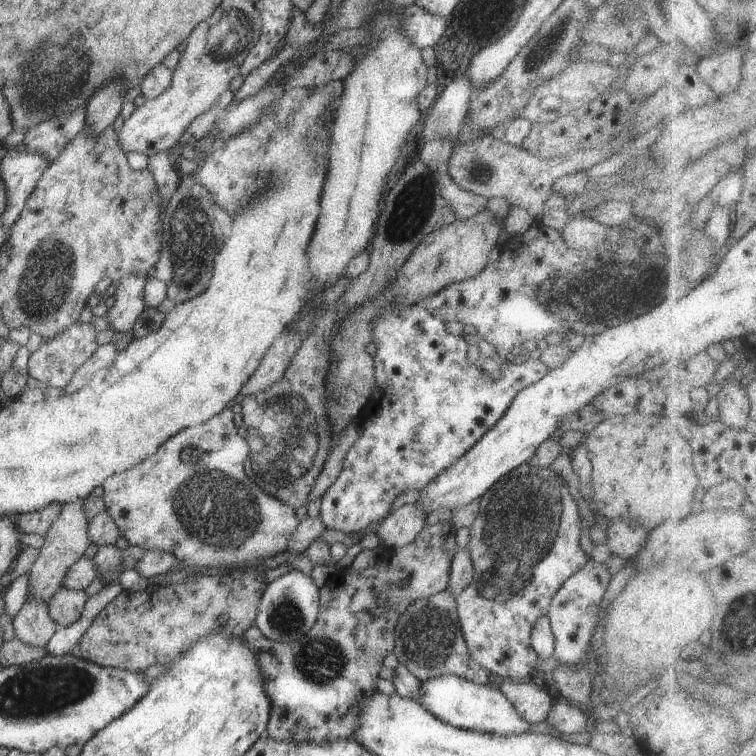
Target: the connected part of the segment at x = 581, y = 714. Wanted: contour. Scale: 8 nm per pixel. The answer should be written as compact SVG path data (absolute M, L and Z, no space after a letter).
M569 702L555 703L544 724L560 734L578 734L585 730L589 715Z

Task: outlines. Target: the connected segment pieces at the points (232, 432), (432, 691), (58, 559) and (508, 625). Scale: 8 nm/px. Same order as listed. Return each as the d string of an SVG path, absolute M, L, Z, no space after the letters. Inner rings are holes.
M226 407L224 412L219 412L215 417L209 418L205 423L188 427L177 432L170 437L158 450L147 459L144 459L136 466L129 468L121 473L109 476L102 484L104 496L102 500L105 504L105 511L119 528L120 536L126 538L129 544L134 547L147 550L162 551L172 553L178 561L198 566L198 568L222 568L222 566L234 566L252 559L271 559L280 553L286 553L289 548L288 543L295 533L296 527L300 522L296 517L295 508L282 502L279 498L268 494L257 482L254 482L245 471L243 462L249 453L249 442L240 436L233 421L232 409Z
M442 675L421 682L415 701L442 722L459 729L499 735L529 732L530 723L518 714L509 698L500 689L488 684L479 685L456 675Z
M77 499L62 505L59 517L51 524L50 530L44 537L41 552L28 571L29 585L27 596L42 599L48 604L54 598L56 591L63 586L66 571L85 554L92 552L92 545L88 536L88 520L83 509L83 500Z
M528 463L521 464L512 472L505 474L504 478L501 478L495 485L492 485L488 489L488 492L479 498L479 505L480 510L477 514L477 520L474 521L469 528L470 542L467 547L467 551L473 562L474 578L468 585L468 588L464 589L455 598L461 631L463 632L463 637L466 641L471 659L477 662L482 668L485 668L489 673L498 674L498 676L502 676L503 679L530 679L531 673L535 671L535 668L540 664L540 659L531 645L531 630L533 624L540 617L547 614L552 597L563 585L563 582L566 582L572 574L577 573L589 559L588 555L584 553L584 550L580 547L580 526L582 525L580 512L578 512L578 506L576 502L574 502L574 499L572 499L564 480L562 480L556 472L550 470L550 468L539 469L530 466Z

